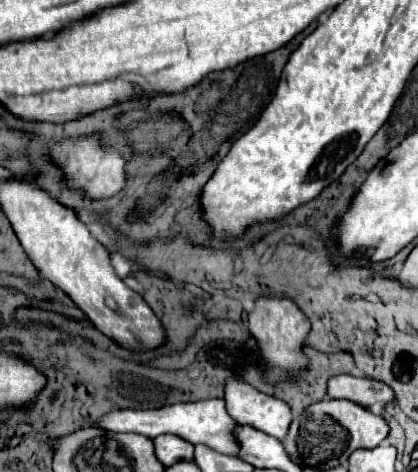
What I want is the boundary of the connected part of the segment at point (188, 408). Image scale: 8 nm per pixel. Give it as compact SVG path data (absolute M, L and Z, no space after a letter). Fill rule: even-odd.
M217 398L201 402L179 402L157 410L119 410L103 416L97 426L111 432L137 432L147 438L157 438L159 434L175 434L191 444L205 444L223 454L239 454L235 438L235 428L239 428L239 424L227 414L225 400Z

